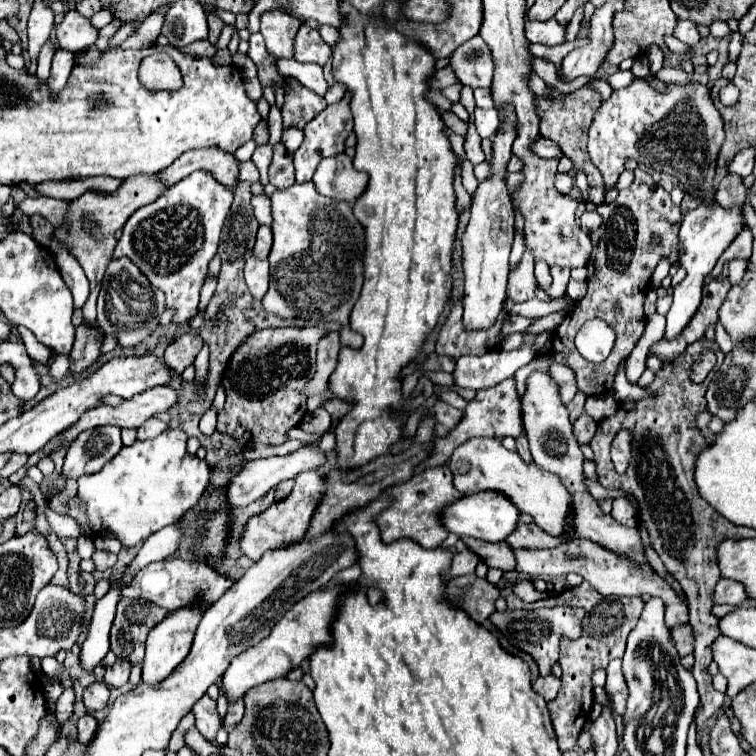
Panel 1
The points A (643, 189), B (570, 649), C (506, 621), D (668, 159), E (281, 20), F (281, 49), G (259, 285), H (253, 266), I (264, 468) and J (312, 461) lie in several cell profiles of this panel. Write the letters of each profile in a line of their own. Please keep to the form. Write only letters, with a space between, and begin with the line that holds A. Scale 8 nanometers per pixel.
A
B
C
D
E F
G H
I J

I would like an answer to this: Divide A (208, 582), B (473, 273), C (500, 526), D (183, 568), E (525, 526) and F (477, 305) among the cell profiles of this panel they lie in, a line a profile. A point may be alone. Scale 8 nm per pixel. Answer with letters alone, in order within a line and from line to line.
A D
B F
C
E

